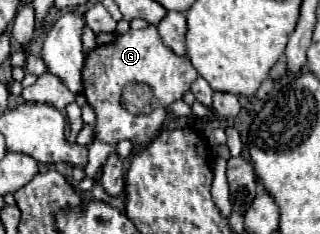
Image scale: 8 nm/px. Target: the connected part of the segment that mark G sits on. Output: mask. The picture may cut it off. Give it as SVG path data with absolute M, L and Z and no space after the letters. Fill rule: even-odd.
M148 26L142 30L128 30L122 36L116 36L110 44L100 44L92 48L84 58L84 70L82 70L82 82L84 82L84 96L88 104L92 106L96 114L94 124L94 140L118 144L120 140L130 140L134 146L148 146L158 130L162 128L162 122L166 120L168 108L172 102L180 100L192 86L192 82L198 78L198 72L190 64L188 58L176 56L172 50L168 50L156 30L156 26ZM128 82L142 82L148 84L158 100L158 108L150 114L130 114L122 104L122 88Z

